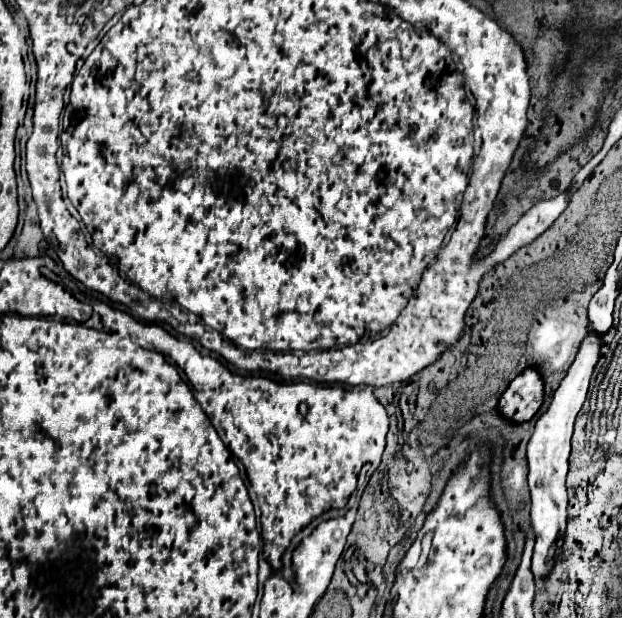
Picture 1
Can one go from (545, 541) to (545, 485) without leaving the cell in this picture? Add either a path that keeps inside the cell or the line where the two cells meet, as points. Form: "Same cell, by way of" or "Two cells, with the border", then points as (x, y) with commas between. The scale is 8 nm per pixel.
Same cell, by way of (549, 513)

